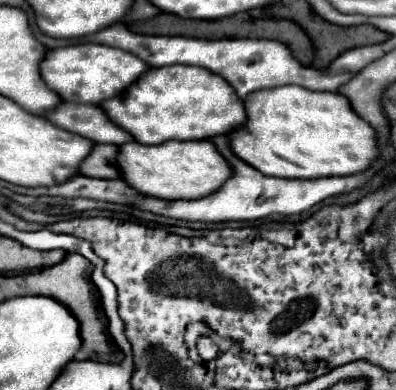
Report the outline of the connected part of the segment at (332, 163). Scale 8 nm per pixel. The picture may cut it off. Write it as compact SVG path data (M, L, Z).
M286 85L265 92L253 92L245 98L247 122L229 134L231 152L251 164L255 170L277 178L321 178L321 176L347 176L361 172L377 158L375 130L361 120L351 108L349 100L335 92L309 92L307 88Z

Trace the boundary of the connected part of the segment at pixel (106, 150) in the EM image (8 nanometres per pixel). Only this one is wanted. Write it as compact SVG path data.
M95 144L89 156L79 164L79 174L91 178L117 178L117 168L113 164L115 158L117 158L117 146Z

